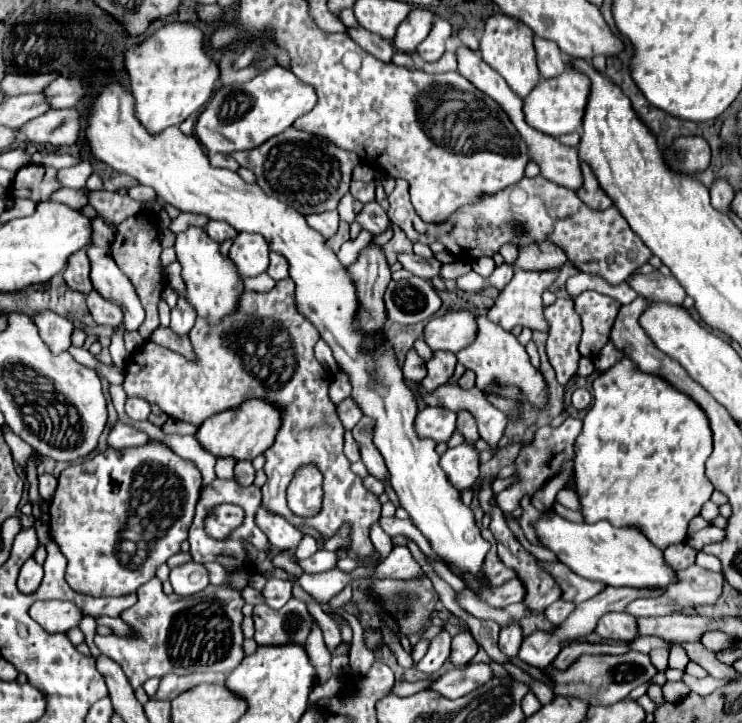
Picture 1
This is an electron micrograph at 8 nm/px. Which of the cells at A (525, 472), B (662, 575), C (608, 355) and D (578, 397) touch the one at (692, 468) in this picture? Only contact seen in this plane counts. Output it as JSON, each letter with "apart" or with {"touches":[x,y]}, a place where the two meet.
{"A":{"touches":[575,440]},"B":{"touches":[627,527]},"C":{"touches":[607,370]},"D":{"touches":[590,402]}}

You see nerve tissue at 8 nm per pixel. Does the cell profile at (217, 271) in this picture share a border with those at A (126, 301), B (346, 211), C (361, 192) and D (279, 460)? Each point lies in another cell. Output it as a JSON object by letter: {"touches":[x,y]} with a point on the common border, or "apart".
{"A":"apart","B":"apart","C":"apart","D":{"touches":[224,316]}}

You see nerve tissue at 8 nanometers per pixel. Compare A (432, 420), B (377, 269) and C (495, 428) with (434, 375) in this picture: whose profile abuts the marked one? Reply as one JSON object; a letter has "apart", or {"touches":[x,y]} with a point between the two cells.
{"A":"apart","B":"apart","C":{"touches":[432,390]}}

